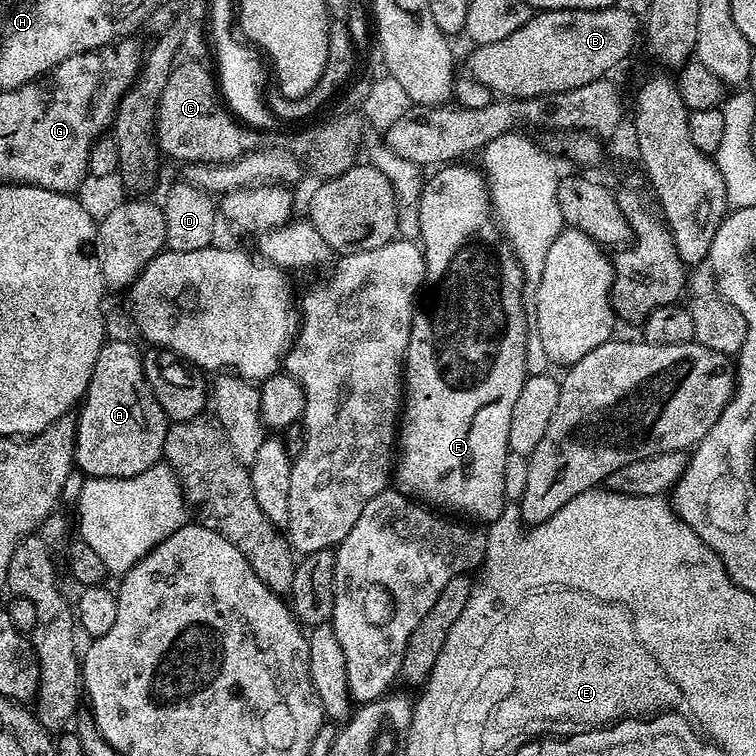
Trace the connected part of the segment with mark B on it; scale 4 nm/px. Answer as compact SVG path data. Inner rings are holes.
M562 8L537 11L519 30L507 38L473 47L468 56L467 75L485 84L500 98L529 100L535 96L569 91L607 77L630 54L638 36L638 20L628 10L611 8Z

